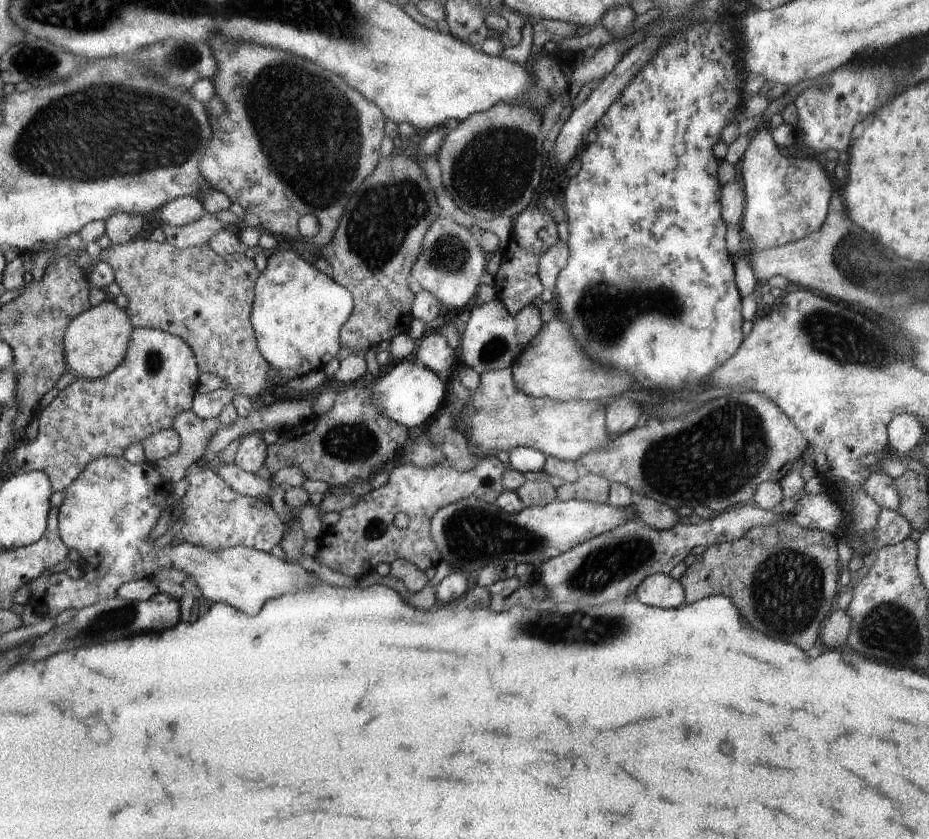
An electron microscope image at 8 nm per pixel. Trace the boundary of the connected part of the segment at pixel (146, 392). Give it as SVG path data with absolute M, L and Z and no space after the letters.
M136 328L130 336L124 361L113 372L110 372L105 378L98 381L79 382L76 379L75 382L72 382L72 384L70 384L65 390L59 392L58 396L50 402L49 407L38 412L38 416L40 418L39 437L32 442L17 439L12 448L14 460L16 460L18 467L21 469L21 473L28 473L31 471L44 472L48 476L48 479L51 480L53 492L66 490L78 479L78 476L80 476L84 468L94 460L99 460L103 457L121 458L124 455L125 449L130 446L130 444L141 444L149 435L162 430L171 429L174 418L180 412L191 409L194 396L197 394L200 375L201 373L198 369L194 352L184 340L181 340L175 335L170 335L169 333L160 331L159 329Z

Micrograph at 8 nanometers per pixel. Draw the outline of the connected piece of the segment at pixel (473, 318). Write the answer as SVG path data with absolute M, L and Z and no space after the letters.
M498 298L471 308L470 320L466 322L466 330L461 336L462 364L472 368L478 375L495 369L511 368L542 329L539 309L530 304L512 316Z

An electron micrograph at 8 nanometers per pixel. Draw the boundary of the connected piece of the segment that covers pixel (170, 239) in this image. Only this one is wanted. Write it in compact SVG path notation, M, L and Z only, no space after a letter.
M207 213L201 220L176 227L169 223L164 223L161 228L167 236L167 244L176 249L188 249L191 247L200 247L207 244L220 230L228 228L216 218L216 214Z

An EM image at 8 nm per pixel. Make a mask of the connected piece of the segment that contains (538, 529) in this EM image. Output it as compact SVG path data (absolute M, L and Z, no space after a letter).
M471 497L439 509L431 519L430 537L438 550L440 563L445 562L450 565L456 573L472 575L497 561L513 561L516 564L529 563L536 568L545 559L555 558L577 545L619 528L620 525L632 518L632 514L635 515L634 506L632 509L618 509L608 503L597 504L573 499L555 501L540 507L525 507L517 514L508 515L497 508L494 503L484 503Z

